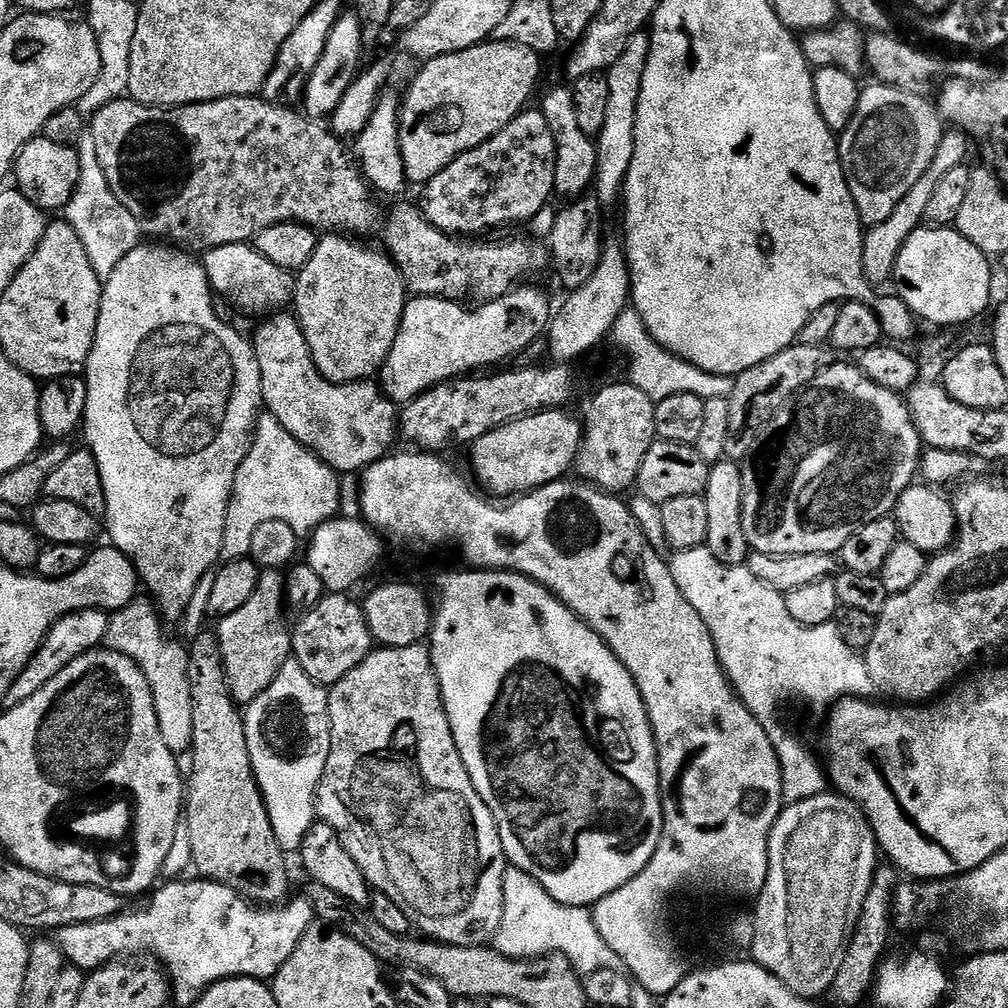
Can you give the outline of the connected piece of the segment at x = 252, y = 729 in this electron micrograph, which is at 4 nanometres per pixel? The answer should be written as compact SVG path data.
M290 658L278 670L278 678L270 682L270 686L252 703L247 705L244 715L246 726L246 742L250 750L250 762L256 775L260 792L266 802L266 810L270 814L270 824L274 826L276 841L285 853L299 853L302 842L312 825L317 823L316 791L320 785L322 774L326 770L326 762L332 749L332 727L328 713L328 693L321 685L308 677L306 670L295 658Z

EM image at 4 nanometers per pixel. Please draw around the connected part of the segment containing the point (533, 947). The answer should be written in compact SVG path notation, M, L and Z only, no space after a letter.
M511 866L504 870L504 909L502 922L494 937L494 946L511 960L531 960L549 952L561 952L576 967L581 977L594 974L617 963L616 955L598 934L587 907L575 908L556 900L533 876Z

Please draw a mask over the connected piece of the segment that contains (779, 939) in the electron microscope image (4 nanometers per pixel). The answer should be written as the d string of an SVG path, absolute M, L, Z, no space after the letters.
M825 790L819 792L814 798L806 798L797 804L788 804L774 822L768 843L768 877L764 888L758 894L760 905L757 906L756 912L754 911L756 933L750 945L755 963L761 964L763 968L774 973L791 992L797 992L798 995L805 998L817 998L816 996L822 995L823 992L825 995L831 989L834 978L838 978L838 969L842 967L842 961L846 958L846 950L858 926L858 918L862 914L862 902L866 902L866 890L870 890L872 875L876 873L878 867L876 856L878 857L878 845L876 836L872 832L872 823L866 818L863 810L850 798L840 795L835 790Z

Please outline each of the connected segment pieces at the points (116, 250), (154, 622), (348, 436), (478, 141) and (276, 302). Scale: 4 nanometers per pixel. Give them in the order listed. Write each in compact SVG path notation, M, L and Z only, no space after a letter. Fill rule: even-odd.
M85 134L81 138L78 151L82 174L78 182L78 190L72 201L68 203L66 220L72 225L78 238L82 238L82 242L90 254L90 262L97 272L107 274L117 268L132 250L140 247L142 224L134 214L130 214L130 210L126 210L126 206L122 206L122 202L118 202L114 190L110 190L110 186L106 182L106 174L100 165L100 155L94 146L92 135Z
M137 598L110 616L110 647L131 658L146 674L150 690L154 694L156 713L166 718L169 729L176 728L176 736L167 737L170 750L177 754L187 753L192 747L192 703L188 681L188 648L171 640L164 633L166 627L155 603L151 599Z
M272 314L263 321L264 325L254 336L254 351L264 377L263 403L276 415L276 420L289 436L294 436L301 444L307 445L329 467L337 473L363 473L374 462L384 459L393 451L392 443L398 440L398 408L391 396L382 391L379 383L371 379L356 380L353 384L336 384L316 369L314 358L308 349L304 331L295 315Z
M493 39L454 54L439 56L427 61L416 76L416 81L403 93L400 110L400 144L407 179L417 186L423 186L434 179L454 158L474 146L482 146L498 130L502 130L511 120L529 107L528 99L540 80L542 56L532 48L527 48L510 40Z
M232 243L207 249L202 256L209 287L220 297L230 300L238 309L252 316L266 316L295 299L296 276L276 266L257 249L247 244Z

